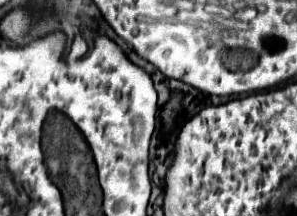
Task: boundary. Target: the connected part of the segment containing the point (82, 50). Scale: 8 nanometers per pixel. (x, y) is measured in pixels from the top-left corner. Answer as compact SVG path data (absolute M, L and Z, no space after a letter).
M76 35L76 37L74 37L74 43L72 43L70 57L80 59L80 57L84 57L84 55L86 55L86 51L88 51L88 43L86 43L86 39L84 39L82 35Z

